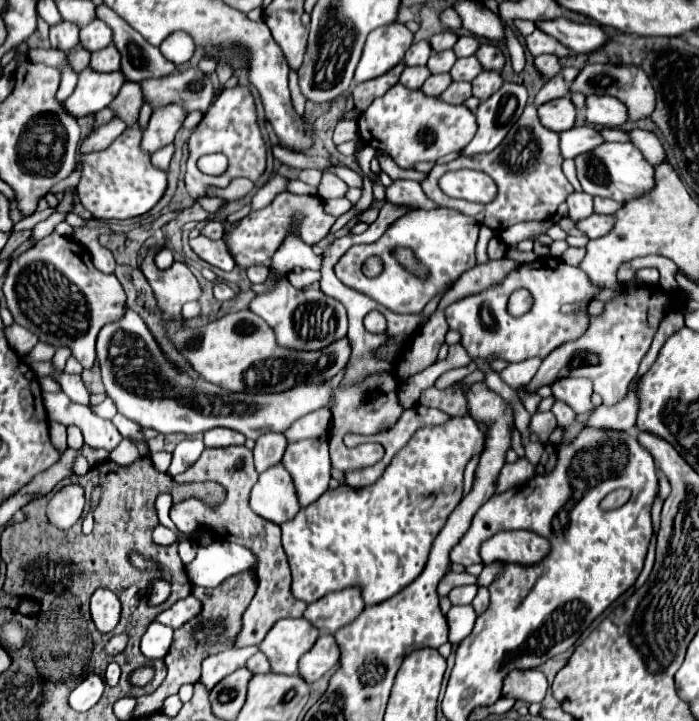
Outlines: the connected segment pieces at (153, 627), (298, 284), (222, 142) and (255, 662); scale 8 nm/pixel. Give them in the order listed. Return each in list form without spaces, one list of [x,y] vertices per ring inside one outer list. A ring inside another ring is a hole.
[[[152,622],[148,626],[148,630],[144,632],[144,636],[142,636],[142,644],[140,644],[142,654],[148,660],[160,660],[160,658],[164,658],[166,652],[168,652],[168,648],[170,648],[170,644],[172,644],[172,634],[174,634],[174,630],[170,626]]]
[[[302,270],[298,274],[296,272],[290,274],[290,284],[298,290],[302,290],[302,288],[306,288],[318,280],[320,280],[320,272],[316,272],[316,270]]]
[[[236,86],[236,88],[224,90],[218,96],[214,106],[208,108],[208,112],[204,114],[198,128],[192,132],[192,136],[188,140],[188,150],[190,150],[190,156],[186,160],[186,176],[184,176],[184,180],[186,180],[188,194],[192,198],[204,196],[204,188],[208,184],[218,186],[218,188],[226,188],[232,178],[238,178],[238,176],[258,178],[264,172],[264,168],[266,168],[266,148],[264,148],[264,140],[262,140],[262,134],[260,134],[258,124],[256,124],[254,98],[248,92],[248,88]],[[214,152],[220,152],[220,154],[224,154],[228,158],[226,172],[220,174],[220,176],[202,174],[198,170],[198,166],[196,166],[198,158],[204,156],[204,154],[214,154]]]
[[[256,652],[248,662],[246,666],[254,672],[254,674],[266,674],[270,670],[270,662],[266,660],[266,656],[262,656],[262,652]]]

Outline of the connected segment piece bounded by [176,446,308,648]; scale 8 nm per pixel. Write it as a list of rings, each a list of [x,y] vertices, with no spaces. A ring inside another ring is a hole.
[[[246,446],[206,448],[194,466],[176,476],[176,482],[206,482],[206,480],[222,484],[228,490],[228,496],[216,510],[210,510],[206,506],[194,508],[194,518],[208,518],[208,526],[214,530],[216,538],[246,546],[258,556],[258,568],[256,568],[258,590],[244,612],[242,632],[238,634],[236,646],[240,648],[240,646],[260,644],[268,634],[268,630],[274,626],[274,622],[282,618],[302,618],[308,604],[296,600],[290,592],[290,568],[280,544],[280,526],[254,514],[248,504],[250,490],[258,480],[258,472],[252,462],[252,452]]]

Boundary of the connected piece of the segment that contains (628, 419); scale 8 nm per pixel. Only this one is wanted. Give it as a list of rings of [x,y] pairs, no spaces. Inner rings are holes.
[[[636,376],[630,382],[630,388],[626,392],[626,396],[614,404],[614,406],[598,406],[594,410],[594,414],[588,420],[588,426],[594,428],[612,428],[612,430],[630,430],[636,424],[636,416],[638,416],[638,380],[640,376]]]

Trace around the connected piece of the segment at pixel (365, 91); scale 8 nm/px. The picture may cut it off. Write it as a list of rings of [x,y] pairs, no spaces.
[[[400,62],[398,66],[394,66],[390,72],[374,78],[374,80],[368,80],[364,84],[356,84],[356,88],[352,90],[352,98],[354,98],[354,104],[358,108],[358,112],[364,112],[374,98],[380,98],[382,94],[386,94],[394,84],[398,84],[398,78],[404,70],[404,62]]]

